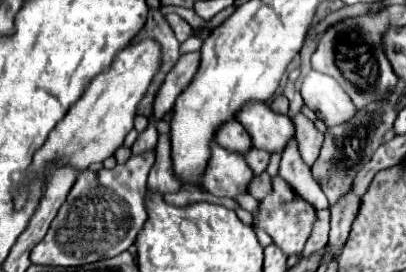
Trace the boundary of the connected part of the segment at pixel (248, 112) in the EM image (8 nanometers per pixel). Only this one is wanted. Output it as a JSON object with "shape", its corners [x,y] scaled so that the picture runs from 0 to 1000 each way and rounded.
{"shape":[[[611,379],[581,438],[616,489],[626,540],[660,563],[695,563],[724,504],[724,452],[714,430],[675,415],[655,379]]]}

